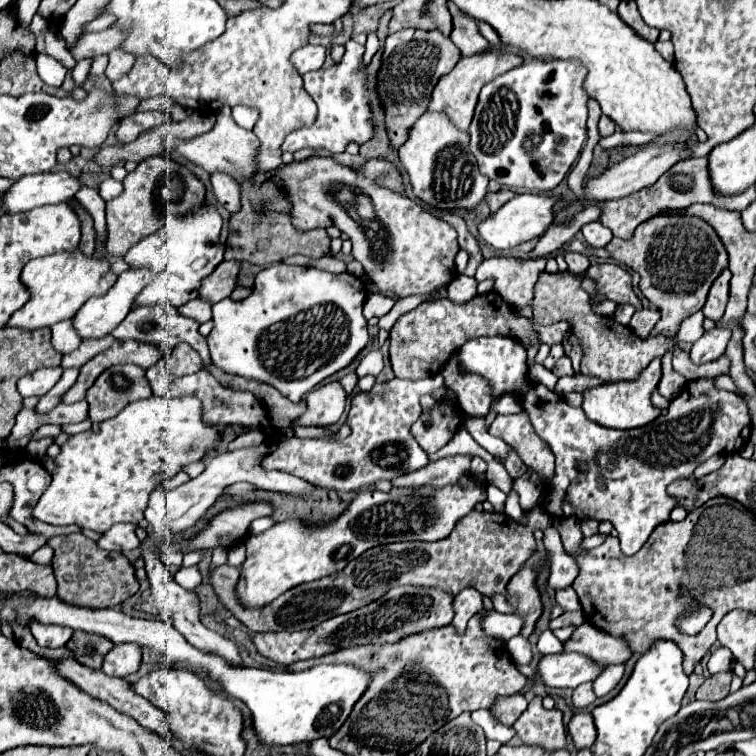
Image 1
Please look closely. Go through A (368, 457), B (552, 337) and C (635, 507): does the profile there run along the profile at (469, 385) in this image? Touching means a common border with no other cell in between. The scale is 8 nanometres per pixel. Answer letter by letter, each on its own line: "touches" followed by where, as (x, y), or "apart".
A: touches (442, 377)
B: apart
C: touches (475, 373)

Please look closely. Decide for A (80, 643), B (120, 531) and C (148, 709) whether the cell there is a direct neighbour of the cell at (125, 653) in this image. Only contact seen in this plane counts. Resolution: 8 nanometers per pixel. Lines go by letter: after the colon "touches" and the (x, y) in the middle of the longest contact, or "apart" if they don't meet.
A: touches (105, 655)
B: apart
C: touches (113, 675)

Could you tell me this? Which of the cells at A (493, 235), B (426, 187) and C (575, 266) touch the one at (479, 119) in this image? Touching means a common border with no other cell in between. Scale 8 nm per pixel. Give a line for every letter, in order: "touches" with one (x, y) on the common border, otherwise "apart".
A: touches (533, 191)
B: touches (475, 158)
C: apart

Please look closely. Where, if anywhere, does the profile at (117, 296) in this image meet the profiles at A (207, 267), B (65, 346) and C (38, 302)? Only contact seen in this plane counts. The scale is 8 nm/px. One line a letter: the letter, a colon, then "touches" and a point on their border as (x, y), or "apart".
A: touches (146, 284)
B: touches (75, 330)
C: touches (95, 296)

